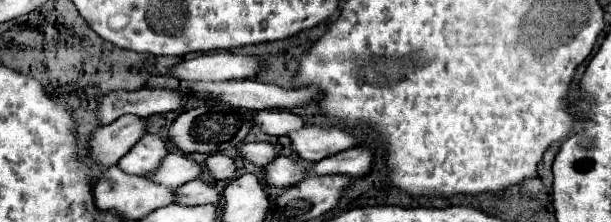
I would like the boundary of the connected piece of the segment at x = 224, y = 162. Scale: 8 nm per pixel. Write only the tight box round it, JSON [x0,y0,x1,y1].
[204,155,236,181]

